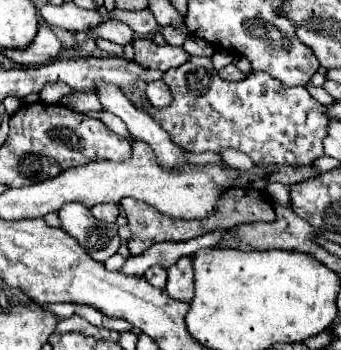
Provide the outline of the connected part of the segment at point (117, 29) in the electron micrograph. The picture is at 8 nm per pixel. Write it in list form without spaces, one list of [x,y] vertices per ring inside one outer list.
[[[107,20],[99,28],[91,28],[87,32],[77,32],[73,48],[79,48],[87,38],[105,38],[105,40],[111,40],[111,42],[125,46],[125,44],[133,42],[133,36],[135,34],[127,24],[123,24],[119,20]]]

